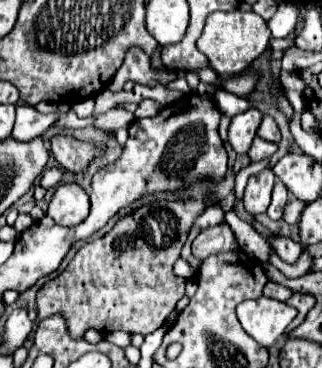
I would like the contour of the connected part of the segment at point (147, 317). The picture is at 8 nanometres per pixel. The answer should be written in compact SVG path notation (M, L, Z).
M197 200L165 202L165 206L161 206L161 204L143 206L143 208L139 208L137 212L133 212L133 214L121 218L121 220L113 226L111 232L107 232L107 234L105 234L103 238L99 238L99 240L93 240L93 242L85 244L85 246L75 254L73 262L69 262L69 266L67 266L57 278L45 282L45 284L39 288L39 292L37 292L37 322L45 320L45 318L49 318L49 316L59 314L59 316L67 318L67 330L71 332L71 338L73 338L73 340L83 338L83 334L85 334L89 328L95 328L95 330L99 330L99 332L103 332L103 334L109 334L109 332L115 332L115 330L129 332L129 334L135 334L135 332L139 332L139 334L151 334L153 330L157 330L159 326L163 326L163 322L167 320L167 316L175 310L175 304L185 296L185 282L187 282L187 280L181 278L181 276L177 276L177 274L173 272L173 264L177 262L177 258L179 258L179 254L181 254L181 248L183 248L183 244L185 244L185 240L187 240L187 234L189 234L191 226L193 226L195 218L201 216L203 210L205 210L203 202L197 202Z

